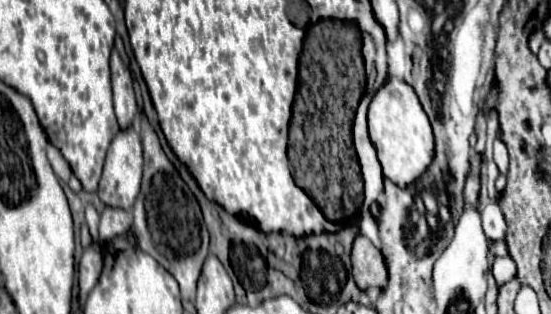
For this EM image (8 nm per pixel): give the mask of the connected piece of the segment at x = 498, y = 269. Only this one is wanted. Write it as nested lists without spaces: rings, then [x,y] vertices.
[[[509,256],[507,258],[495,258],[493,260],[493,278],[497,282],[497,288],[501,288],[503,284],[515,280],[517,278],[515,262]]]

